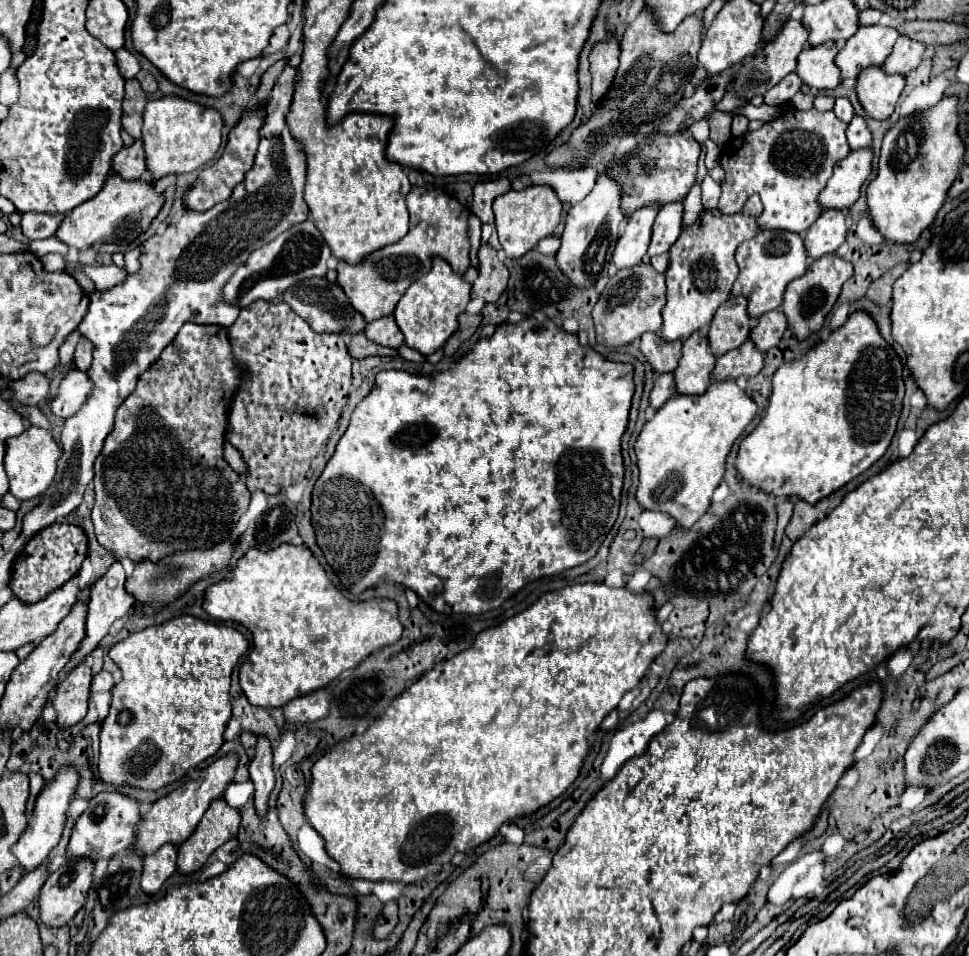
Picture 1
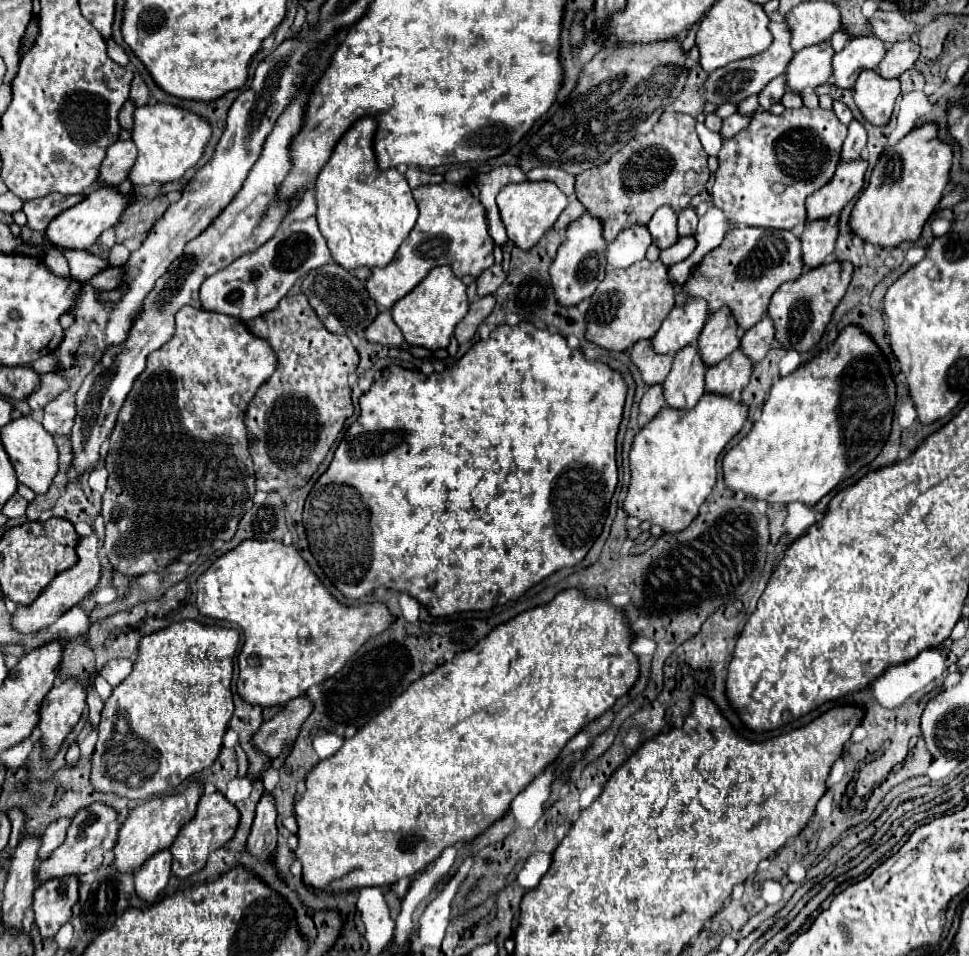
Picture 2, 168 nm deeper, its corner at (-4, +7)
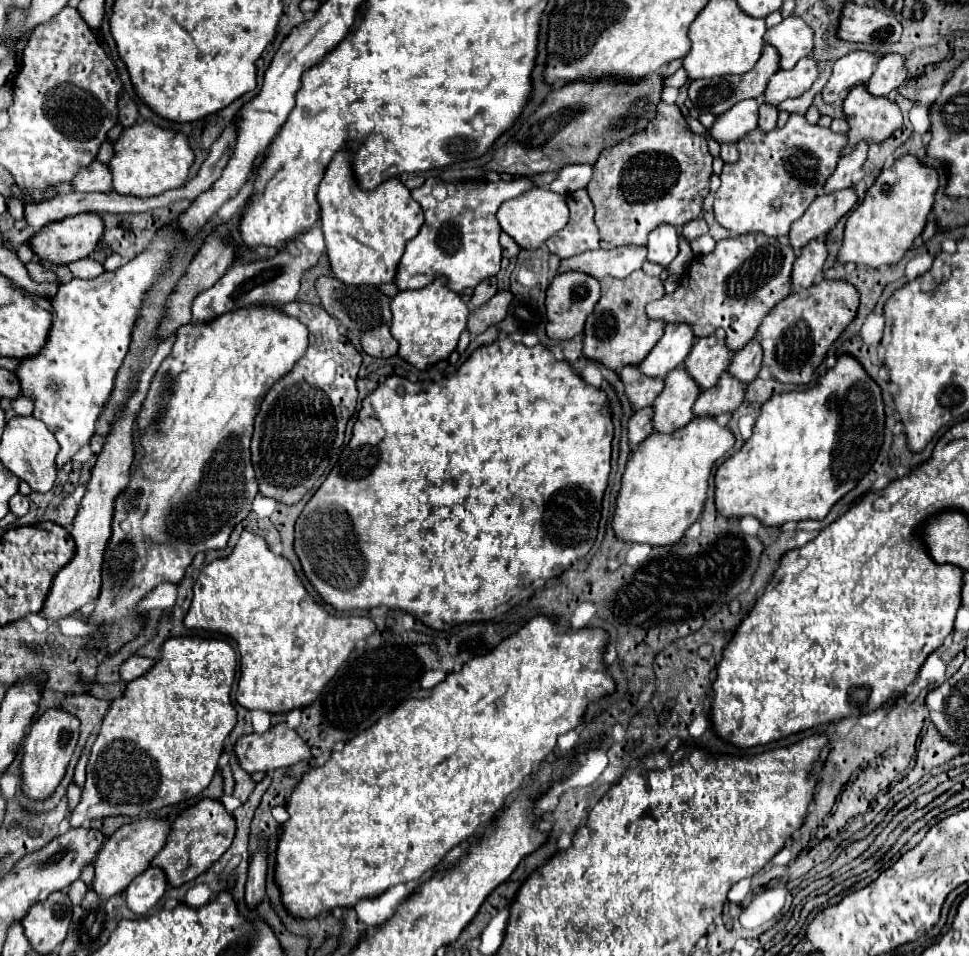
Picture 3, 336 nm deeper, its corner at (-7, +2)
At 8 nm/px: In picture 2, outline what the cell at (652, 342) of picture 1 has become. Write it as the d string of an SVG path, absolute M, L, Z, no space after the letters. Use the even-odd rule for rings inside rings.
M652 340L636 342L630 356L632 356L632 362L640 368L646 384L664 382L666 374L670 372L670 366L674 362L674 354L654 354Z

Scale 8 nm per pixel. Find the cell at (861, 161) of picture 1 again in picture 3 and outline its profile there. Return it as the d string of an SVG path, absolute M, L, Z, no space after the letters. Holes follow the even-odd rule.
M843 189L817 197L809 205L805 215L793 223L789 231L791 247L797 251L803 249L809 241L825 237L837 225L837 221L853 209L855 203L857 195L853 189Z

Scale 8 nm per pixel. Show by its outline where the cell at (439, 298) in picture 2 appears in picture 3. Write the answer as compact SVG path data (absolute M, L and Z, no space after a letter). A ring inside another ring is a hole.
M435 279L429 287L417 291L399 291L391 301L391 335L399 343L399 357L417 369L427 369L443 361L457 347L459 335L467 327L469 309L461 297L445 287L445 279Z

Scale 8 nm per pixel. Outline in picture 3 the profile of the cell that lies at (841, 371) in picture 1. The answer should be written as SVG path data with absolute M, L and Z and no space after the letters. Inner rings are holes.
M851 355L839 357L837 365L829 369L813 389L773 395L761 407L753 435L715 471L717 513L727 519L751 515L765 527L781 527L789 521L825 519L829 509L869 473L883 443L883 423L885 413L879 385L865 373L857 359Z

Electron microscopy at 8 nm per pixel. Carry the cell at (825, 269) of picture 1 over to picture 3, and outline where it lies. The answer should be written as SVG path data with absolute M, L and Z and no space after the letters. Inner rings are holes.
M827 281L805 289L803 293L791 293L777 303L771 313L761 321L755 335L763 349L763 365L771 377L785 385L807 385L815 369L823 363L833 341L855 319L859 307L859 291L847 281Z

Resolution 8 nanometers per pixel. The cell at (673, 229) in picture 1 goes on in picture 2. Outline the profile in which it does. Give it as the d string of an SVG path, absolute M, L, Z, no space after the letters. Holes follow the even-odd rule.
M662 206L656 210L652 220L648 222L648 230L652 234L652 242L658 248L668 248L678 240L676 232L676 210L670 206Z

